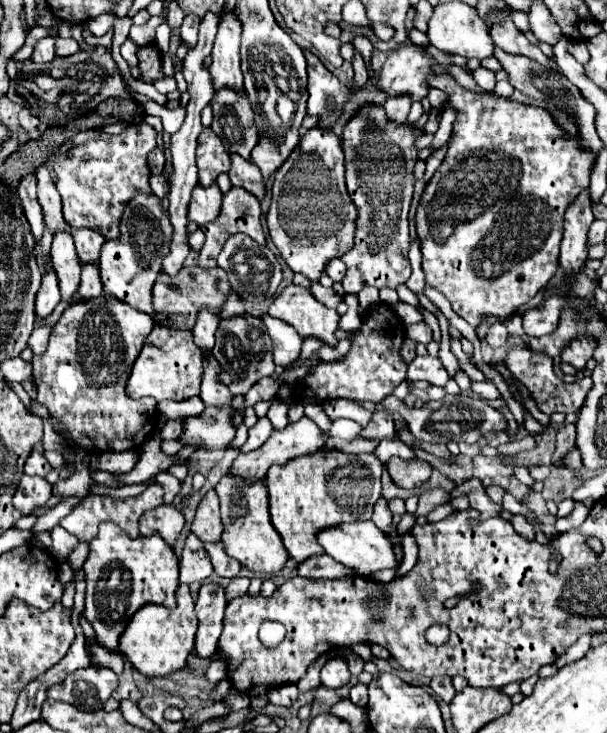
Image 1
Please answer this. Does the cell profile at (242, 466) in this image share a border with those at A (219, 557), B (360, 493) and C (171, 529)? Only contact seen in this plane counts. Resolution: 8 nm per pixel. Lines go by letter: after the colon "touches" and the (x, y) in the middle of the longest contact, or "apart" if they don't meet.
A: apart
B: touches (290, 460)
C: apart

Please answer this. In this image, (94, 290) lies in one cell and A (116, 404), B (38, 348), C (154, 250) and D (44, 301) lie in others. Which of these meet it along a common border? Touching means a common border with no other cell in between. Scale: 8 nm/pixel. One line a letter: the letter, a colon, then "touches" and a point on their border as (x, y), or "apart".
A: touches (89, 298)
B: apart
C: touches (100, 278)
D: apart

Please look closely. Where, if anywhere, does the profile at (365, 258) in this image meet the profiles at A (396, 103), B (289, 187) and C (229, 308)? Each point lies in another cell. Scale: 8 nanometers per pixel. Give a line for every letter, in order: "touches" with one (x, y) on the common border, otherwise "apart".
A: touches (391, 118)
B: touches (349, 197)
C: apart

